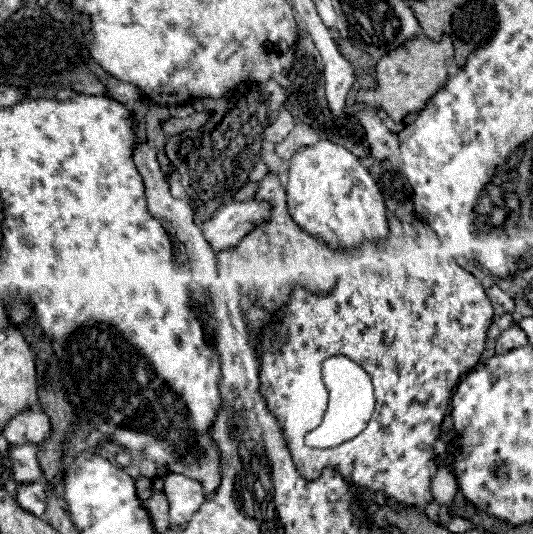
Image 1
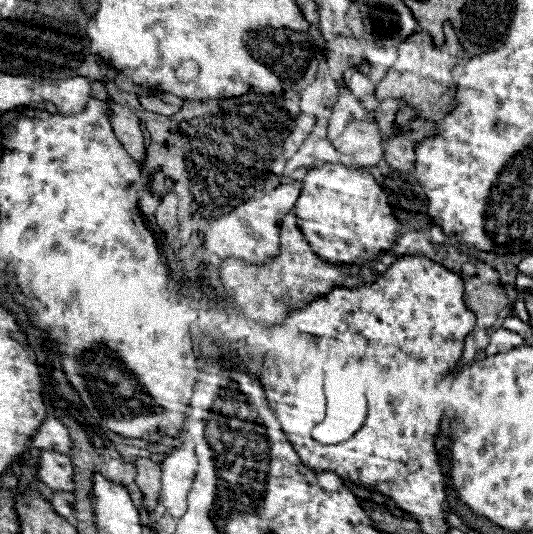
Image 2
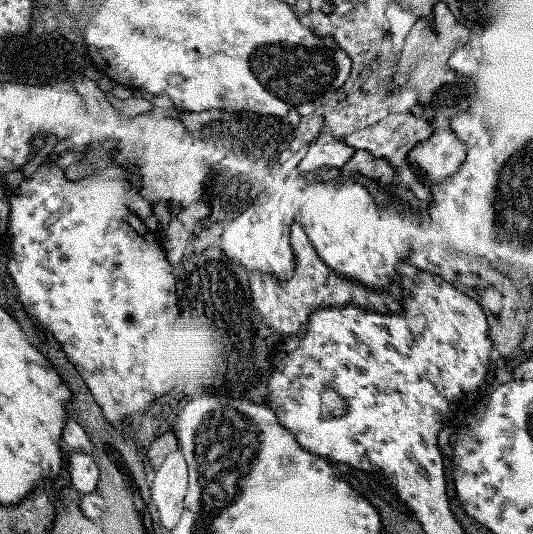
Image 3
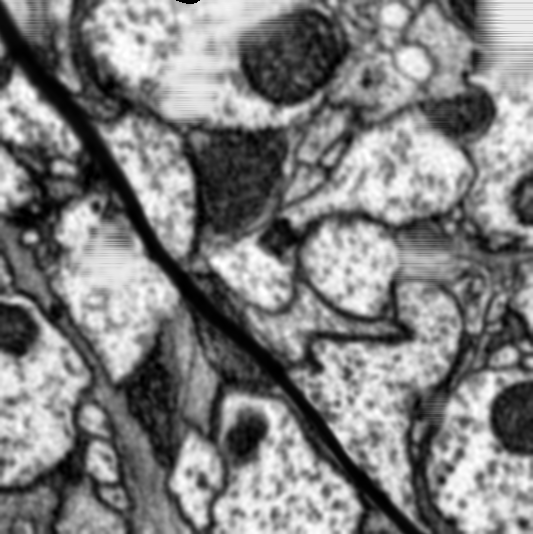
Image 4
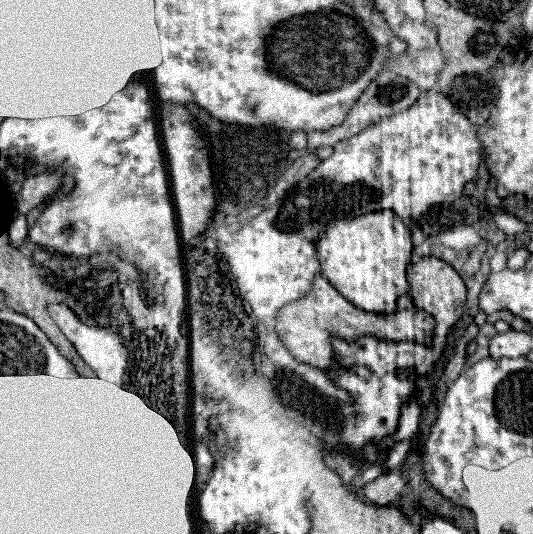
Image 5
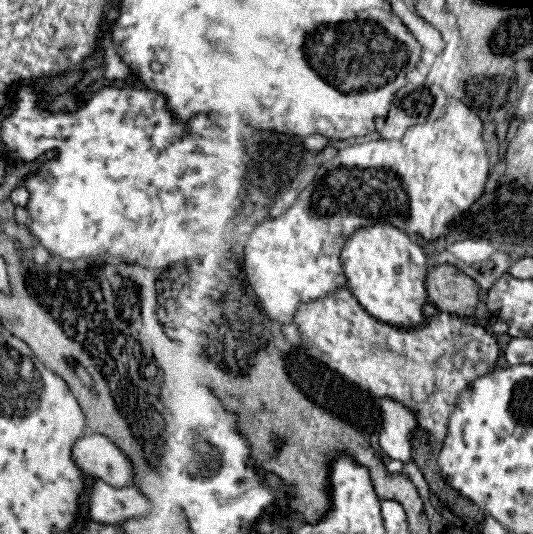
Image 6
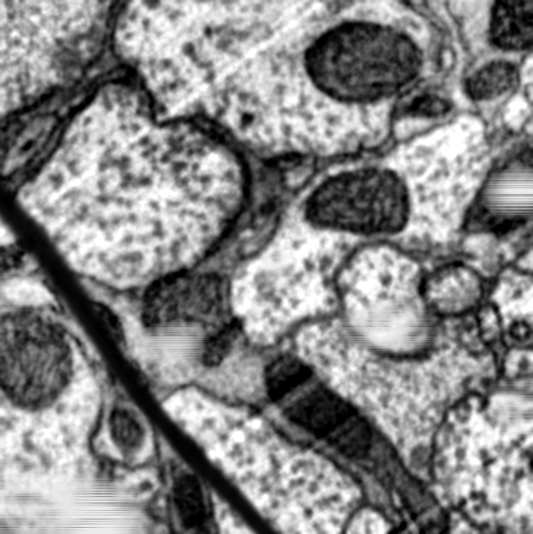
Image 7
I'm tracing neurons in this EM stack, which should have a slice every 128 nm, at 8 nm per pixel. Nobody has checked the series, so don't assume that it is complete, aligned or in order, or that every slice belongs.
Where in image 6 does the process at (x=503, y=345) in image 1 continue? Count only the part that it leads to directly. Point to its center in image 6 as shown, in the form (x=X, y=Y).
(x=520, y=350)

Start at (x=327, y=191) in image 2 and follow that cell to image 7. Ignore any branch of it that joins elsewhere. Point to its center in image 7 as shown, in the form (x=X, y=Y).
(x=382, y=290)

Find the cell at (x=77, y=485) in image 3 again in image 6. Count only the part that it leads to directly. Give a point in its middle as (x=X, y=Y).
(x=111, y=506)

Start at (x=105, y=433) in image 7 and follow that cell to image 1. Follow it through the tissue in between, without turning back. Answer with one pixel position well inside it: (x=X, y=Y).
(x=31, y=426)

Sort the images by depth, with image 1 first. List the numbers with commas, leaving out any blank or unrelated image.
1, 2, 3, 4, 5, 6, 7

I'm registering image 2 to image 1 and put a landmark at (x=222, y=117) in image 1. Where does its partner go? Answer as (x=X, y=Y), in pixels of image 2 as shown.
(x=220, y=113)

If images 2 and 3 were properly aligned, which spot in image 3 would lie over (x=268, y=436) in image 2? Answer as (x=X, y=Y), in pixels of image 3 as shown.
(x=259, y=436)

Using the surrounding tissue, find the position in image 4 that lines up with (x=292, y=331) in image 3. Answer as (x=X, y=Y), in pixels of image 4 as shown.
(x=278, y=345)

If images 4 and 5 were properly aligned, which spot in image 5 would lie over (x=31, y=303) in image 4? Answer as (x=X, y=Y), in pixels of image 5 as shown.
(x=23, y=317)

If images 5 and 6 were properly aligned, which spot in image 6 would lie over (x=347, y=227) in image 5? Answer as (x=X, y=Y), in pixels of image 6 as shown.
(x=363, y=223)

